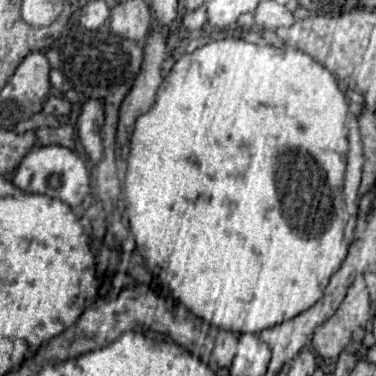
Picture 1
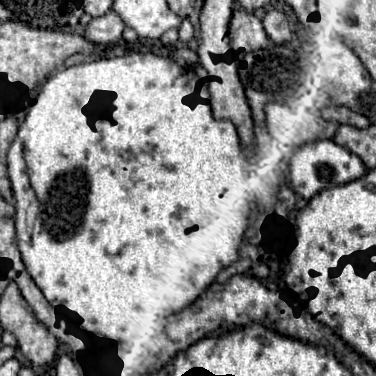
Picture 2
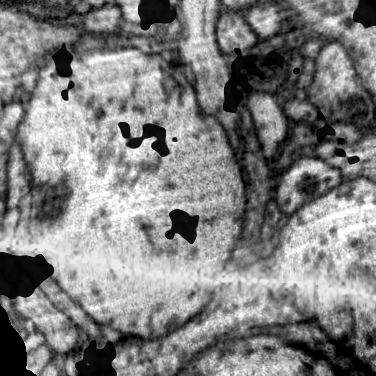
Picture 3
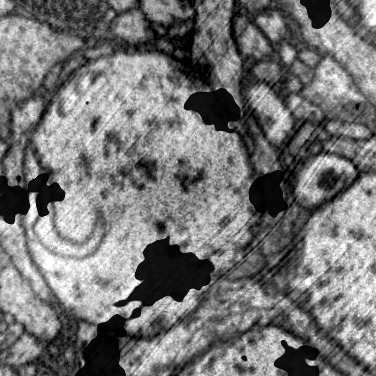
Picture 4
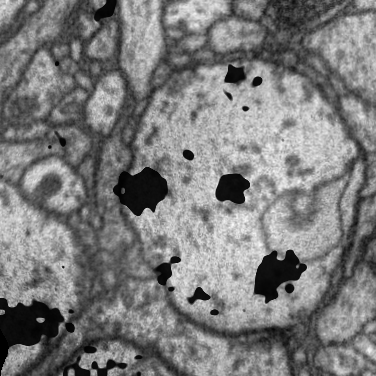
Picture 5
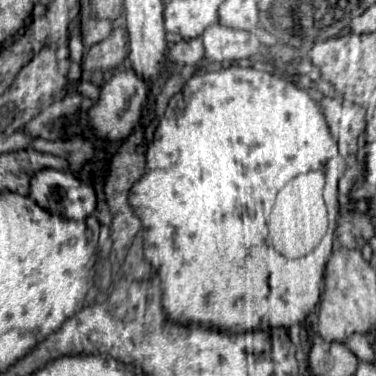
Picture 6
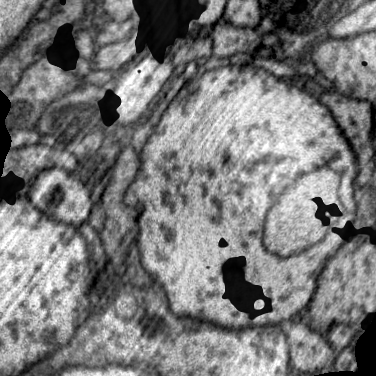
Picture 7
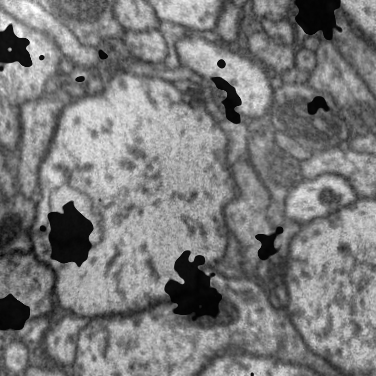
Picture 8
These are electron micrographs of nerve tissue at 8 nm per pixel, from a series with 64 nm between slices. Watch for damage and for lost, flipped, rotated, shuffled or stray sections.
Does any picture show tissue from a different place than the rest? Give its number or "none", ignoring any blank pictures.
none

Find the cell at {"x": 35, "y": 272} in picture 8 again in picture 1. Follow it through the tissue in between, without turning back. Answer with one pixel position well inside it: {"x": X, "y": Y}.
{"x": 329, "y": 339}

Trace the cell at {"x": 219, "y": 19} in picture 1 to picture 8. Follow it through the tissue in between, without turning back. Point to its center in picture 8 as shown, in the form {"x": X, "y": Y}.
{"x": 191, "y": 3}

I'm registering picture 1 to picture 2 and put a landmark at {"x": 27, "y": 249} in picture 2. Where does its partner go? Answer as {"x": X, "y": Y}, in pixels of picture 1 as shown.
{"x": 344, "y": 240}

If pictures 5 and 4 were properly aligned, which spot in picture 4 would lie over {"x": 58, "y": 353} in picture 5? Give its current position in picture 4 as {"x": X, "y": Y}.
{"x": 321, "y": 343}

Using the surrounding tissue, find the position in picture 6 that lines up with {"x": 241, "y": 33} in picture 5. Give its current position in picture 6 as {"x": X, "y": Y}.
{"x": 236, "y": 38}

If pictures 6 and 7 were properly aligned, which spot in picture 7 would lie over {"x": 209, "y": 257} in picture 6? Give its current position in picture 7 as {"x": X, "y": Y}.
{"x": 196, "y": 263}

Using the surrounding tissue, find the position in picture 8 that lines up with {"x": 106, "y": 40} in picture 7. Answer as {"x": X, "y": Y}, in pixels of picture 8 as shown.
{"x": 284, "y": 36}

